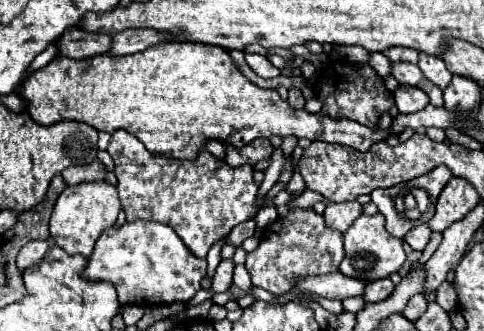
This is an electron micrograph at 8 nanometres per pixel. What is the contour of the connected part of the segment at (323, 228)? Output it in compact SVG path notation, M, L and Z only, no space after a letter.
M290 210L288 216L268 224L262 232L260 246L248 254L246 270L252 276L252 284L272 294L286 294L286 282L296 276L332 274L344 260L344 236L330 230L324 218L314 210Z

